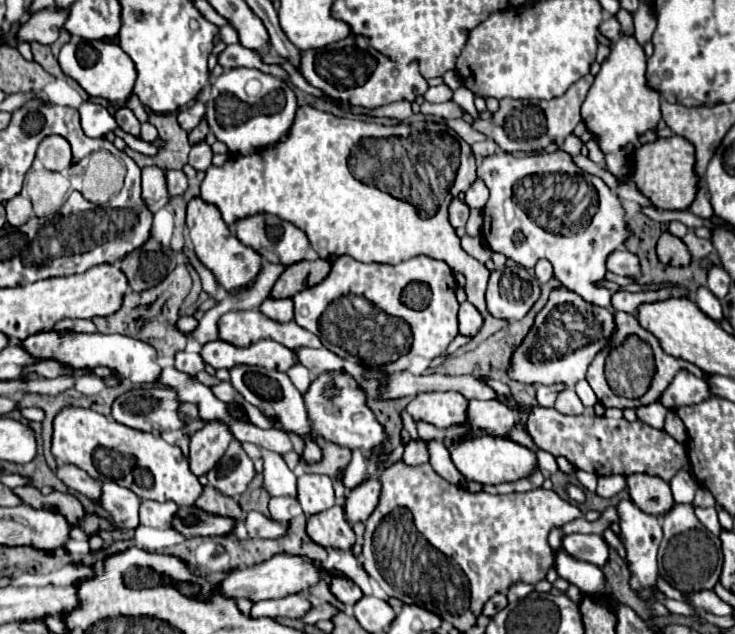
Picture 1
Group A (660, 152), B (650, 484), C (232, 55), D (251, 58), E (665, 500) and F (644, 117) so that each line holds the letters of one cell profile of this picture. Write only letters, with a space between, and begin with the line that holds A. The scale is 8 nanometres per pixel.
A
B E
C D
F

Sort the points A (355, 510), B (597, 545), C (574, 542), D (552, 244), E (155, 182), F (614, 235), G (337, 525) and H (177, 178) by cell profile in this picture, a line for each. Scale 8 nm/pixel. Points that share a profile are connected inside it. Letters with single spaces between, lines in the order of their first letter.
A
B C
D F
E
G
H

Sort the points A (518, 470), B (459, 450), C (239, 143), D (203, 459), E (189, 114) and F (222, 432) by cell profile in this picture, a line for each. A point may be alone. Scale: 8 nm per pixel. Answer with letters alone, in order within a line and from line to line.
A B
C
D F
E

